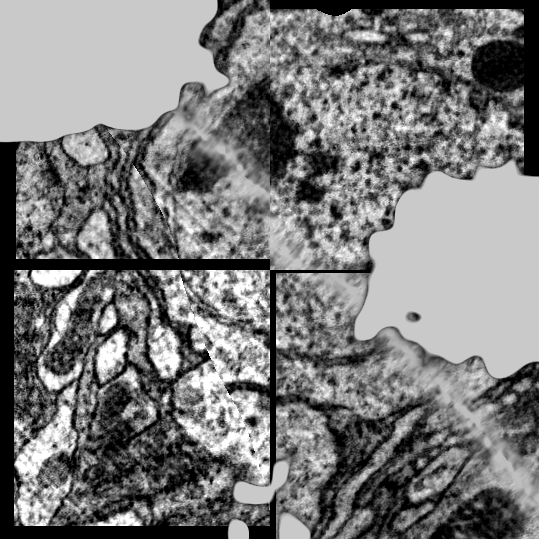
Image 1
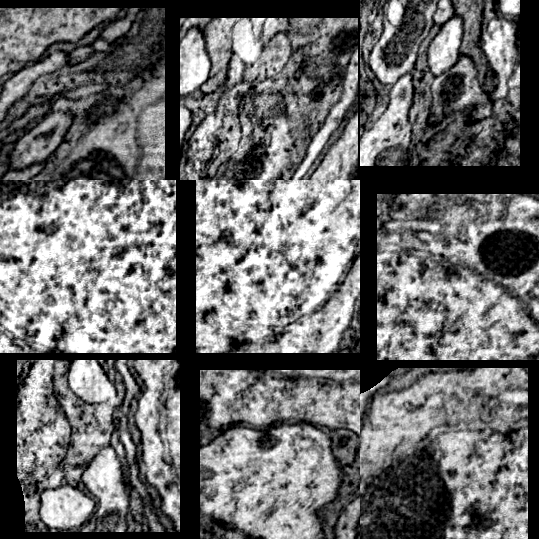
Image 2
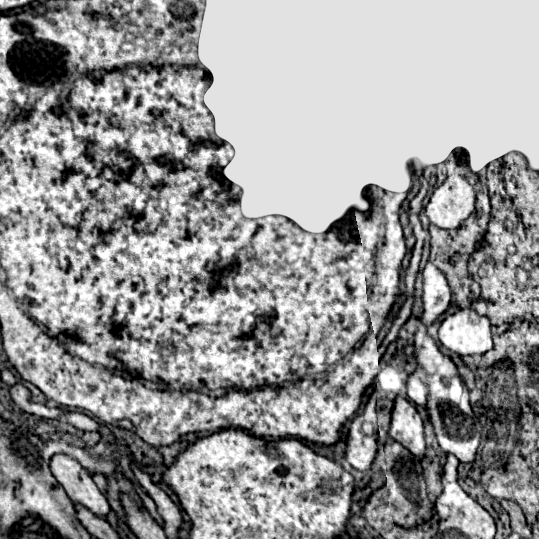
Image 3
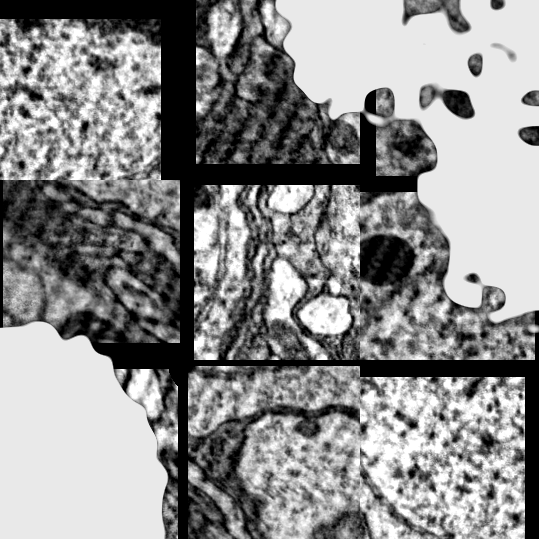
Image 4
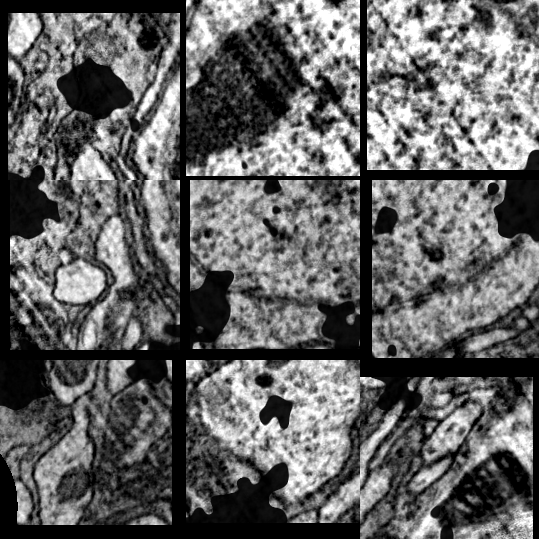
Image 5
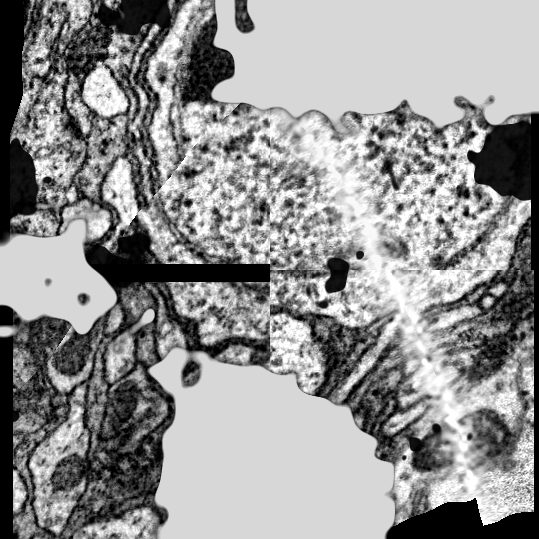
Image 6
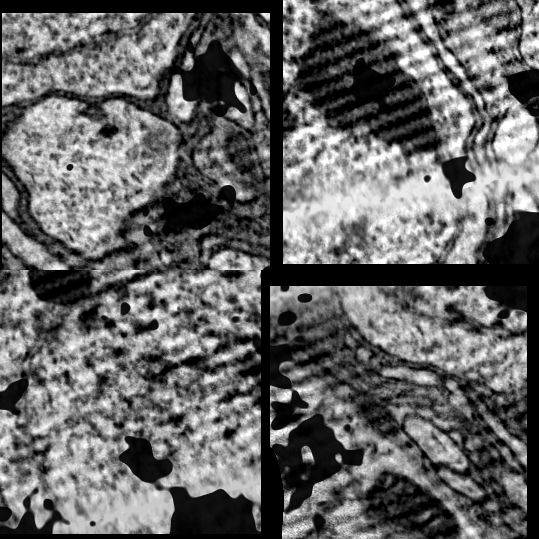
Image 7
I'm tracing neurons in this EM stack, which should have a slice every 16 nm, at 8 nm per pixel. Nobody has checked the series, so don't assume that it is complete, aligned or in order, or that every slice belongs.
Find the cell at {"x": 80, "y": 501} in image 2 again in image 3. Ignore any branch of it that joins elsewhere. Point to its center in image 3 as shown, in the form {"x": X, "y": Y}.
{"x": 465, "y": 333}

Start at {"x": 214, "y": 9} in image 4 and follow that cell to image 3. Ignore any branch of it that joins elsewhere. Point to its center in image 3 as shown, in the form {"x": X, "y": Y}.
{"x": 360, "y": 452}

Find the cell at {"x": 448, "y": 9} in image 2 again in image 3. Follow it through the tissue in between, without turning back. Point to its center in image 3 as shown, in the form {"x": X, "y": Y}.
{"x": 417, "y": 392}

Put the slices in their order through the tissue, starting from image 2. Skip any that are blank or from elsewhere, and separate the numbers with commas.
2, 4, 1, 6, 5, 7, 3

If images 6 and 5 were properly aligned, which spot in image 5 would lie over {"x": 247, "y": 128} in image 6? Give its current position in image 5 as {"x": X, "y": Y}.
{"x": 261, "y": 163}

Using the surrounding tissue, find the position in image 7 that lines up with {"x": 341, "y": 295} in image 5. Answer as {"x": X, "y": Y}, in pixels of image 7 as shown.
{"x": 24, "y": 49}

